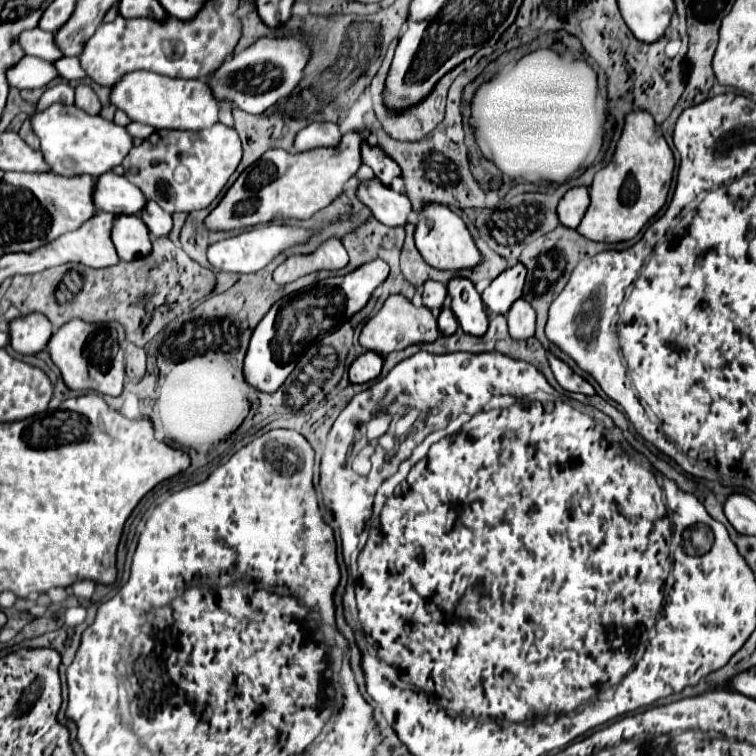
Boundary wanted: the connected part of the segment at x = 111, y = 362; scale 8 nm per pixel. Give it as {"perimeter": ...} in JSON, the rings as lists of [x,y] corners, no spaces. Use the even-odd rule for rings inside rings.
{"perimeter":[[[69,320],[53,332],[47,350],[51,360],[59,366],[65,384],[71,390],[95,390],[99,394],[119,396],[125,378],[125,352],[119,342],[125,340],[123,324],[87,324],[85,320]]]}

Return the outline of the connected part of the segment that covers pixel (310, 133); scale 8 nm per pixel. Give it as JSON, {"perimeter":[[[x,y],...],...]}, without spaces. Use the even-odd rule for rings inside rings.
{"perimeter":[[[315,122],[303,128],[295,138],[295,150],[307,152],[315,148],[335,148],[339,140],[343,138],[341,130],[333,122]]]}

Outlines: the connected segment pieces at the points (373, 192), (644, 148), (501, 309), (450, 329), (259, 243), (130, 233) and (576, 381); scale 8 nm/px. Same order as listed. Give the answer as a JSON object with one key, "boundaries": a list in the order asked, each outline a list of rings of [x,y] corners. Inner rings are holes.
{"boundaries":[[[[377,178],[363,180],[357,186],[357,198],[385,226],[405,226],[411,212],[411,202],[405,194],[391,190]]],[[[637,108],[625,114],[623,134],[617,142],[611,162],[595,174],[589,196],[591,204],[577,226],[579,234],[597,242],[623,242],[639,234],[639,230],[661,210],[667,200],[671,178],[675,170],[675,158],[657,132],[657,124],[651,114]]],[[[521,262],[503,270],[483,292],[483,302],[487,304],[487,308],[495,314],[505,314],[511,308],[511,304],[523,294],[525,276],[527,268]]],[[[443,306],[443,308],[441,308],[437,322],[439,322],[439,330],[441,330],[441,334],[445,334],[445,336],[453,334],[453,332],[457,330],[457,326],[459,326],[459,324],[457,324],[457,320],[455,320],[455,314],[453,314],[447,306]]],[[[263,224],[257,226],[255,230],[241,232],[237,236],[231,236],[227,240],[211,244],[207,250],[207,258],[213,266],[213,270],[219,272],[237,272],[237,274],[249,274],[265,268],[281,250],[293,246],[295,242],[303,242],[309,236],[309,230],[297,228],[297,226],[283,226],[283,224]]],[[[115,216],[111,240],[121,260],[133,260],[149,254],[151,250],[147,226],[139,216]]],[[[547,352],[547,360],[549,360],[549,366],[557,378],[557,382],[569,390],[569,392],[581,392],[581,394],[587,394],[587,396],[593,396],[595,394],[595,388],[581,376],[577,376],[569,364],[565,364],[563,360],[559,360],[553,352]]]]}

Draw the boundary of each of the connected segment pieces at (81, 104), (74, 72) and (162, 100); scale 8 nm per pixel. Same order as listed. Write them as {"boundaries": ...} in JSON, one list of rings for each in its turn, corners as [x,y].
{"boundaries":[[[[79,84],[75,88],[75,106],[89,112],[89,114],[99,114],[99,110],[101,110],[97,94],[87,84]]],[[[59,58],[59,60],[53,62],[53,66],[57,68],[57,72],[65,80],[81,80],[81,78],[85,78],[85,72],[79,66],[79,60],[77,58]]],[[[137,70],[117,80],[117,84],[111,88],[109,102],[123,110],[131,120],[149,124],[157,130],[203,130],[217,122],[217,102],[203,80],[167,78],[157,72]]]]}

